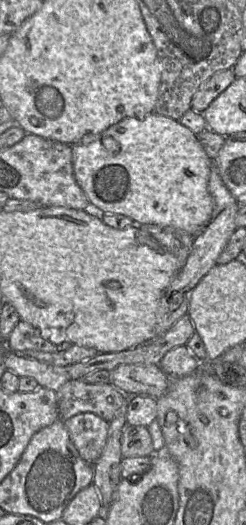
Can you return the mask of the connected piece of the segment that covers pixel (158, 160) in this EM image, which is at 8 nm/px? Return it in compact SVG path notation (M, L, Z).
M156 112L149 113L141 118L126 117L109 126L98 137L88 137L85 141L71 146L73 151L73 169L77 183L83 189L90 202L105 213L124 214L132 218L135 224L172 226L184 230L193 236L202 231L213 219L214 200L209 192L208 183L214 160L207 155L197 136L179 120L160 115Z

